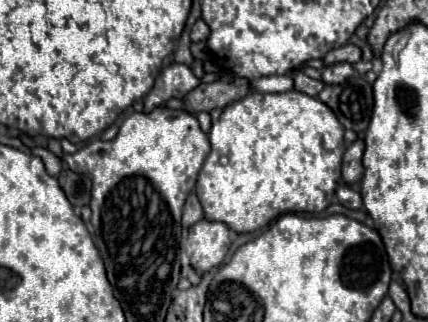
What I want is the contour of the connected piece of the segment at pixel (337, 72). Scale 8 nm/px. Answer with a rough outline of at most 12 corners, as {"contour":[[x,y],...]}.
{"contour":[[348,62],[330,64],[322,70],[326,84],[346,82],[354,74]]}

